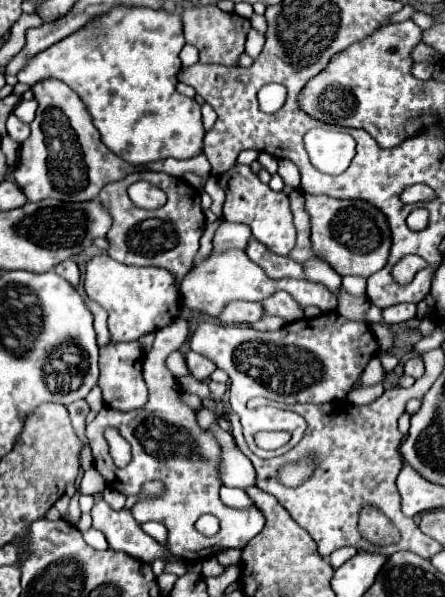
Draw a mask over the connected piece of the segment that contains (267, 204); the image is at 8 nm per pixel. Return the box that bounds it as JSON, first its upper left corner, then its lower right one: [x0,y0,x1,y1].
[218,165,296,257]

